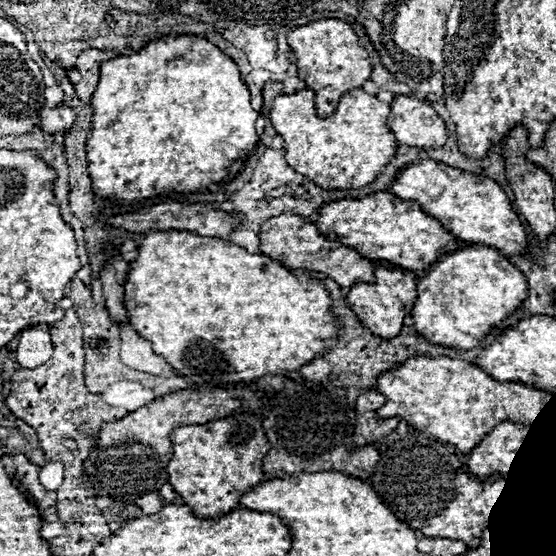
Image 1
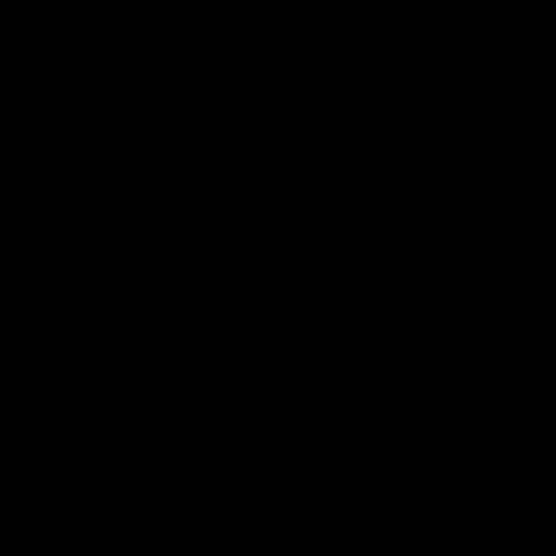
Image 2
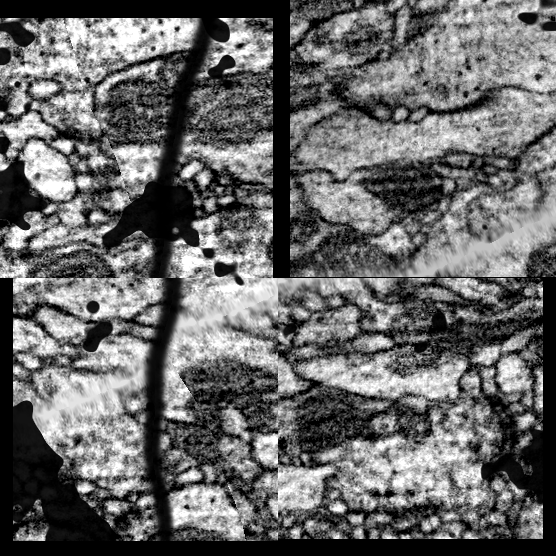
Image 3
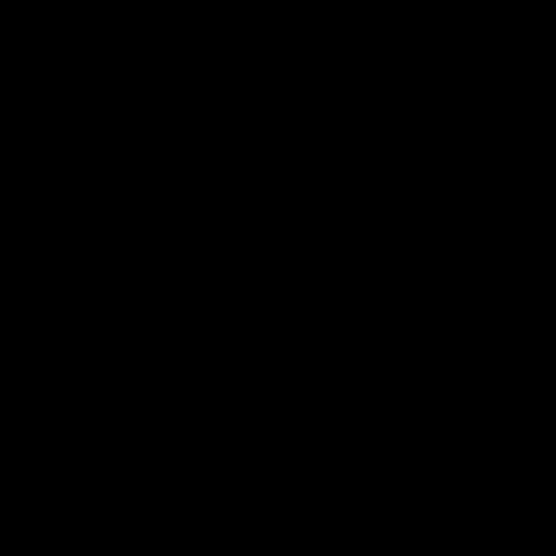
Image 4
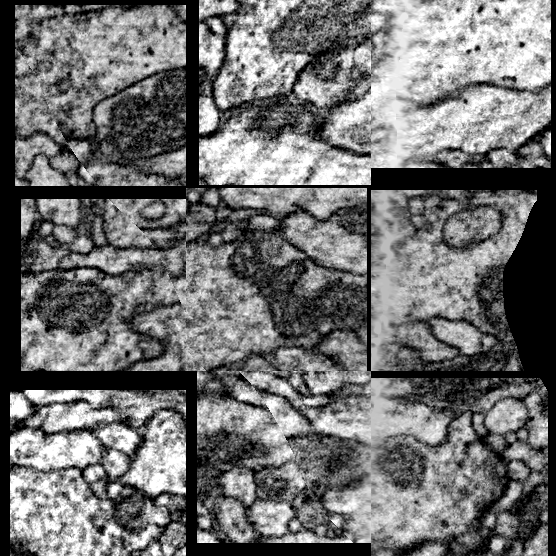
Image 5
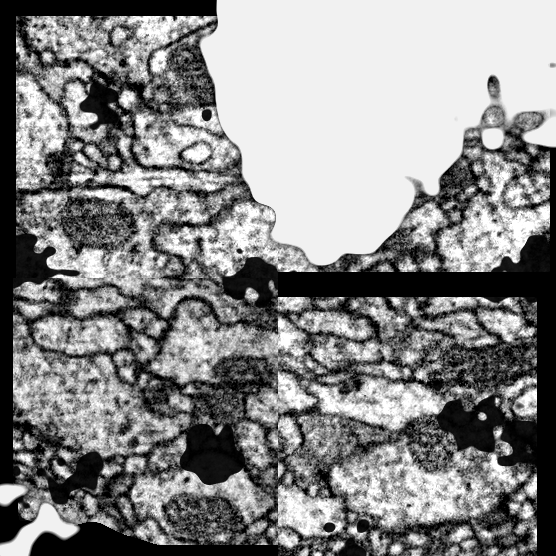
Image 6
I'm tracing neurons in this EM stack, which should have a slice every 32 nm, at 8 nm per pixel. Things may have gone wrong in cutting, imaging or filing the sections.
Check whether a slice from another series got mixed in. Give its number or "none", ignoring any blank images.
1

